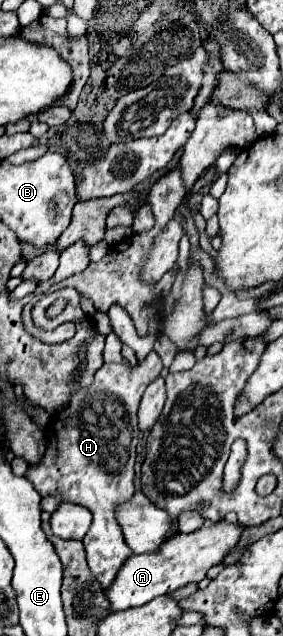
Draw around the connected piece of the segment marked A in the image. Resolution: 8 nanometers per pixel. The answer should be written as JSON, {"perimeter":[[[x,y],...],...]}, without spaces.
{"perimeter":[[[218,520],[212,526],[208,528],[202,526],[190,534],[184,534],[184,532],[174,534],[168,542],[164,542],[164,548],[160,548],[160,552],[132,554],[120,568],[112,588],[106,590],[106,598],[110,600],[112,612],[142,606],[152,598],[170,594],[190,582],[198,584],[200,580],[206,578],[206,572],[212,566],[222,564],[222,560],[236,548],[242,534],[244,534],[244,526],[240,522],[232,524],[226,520]]]}

